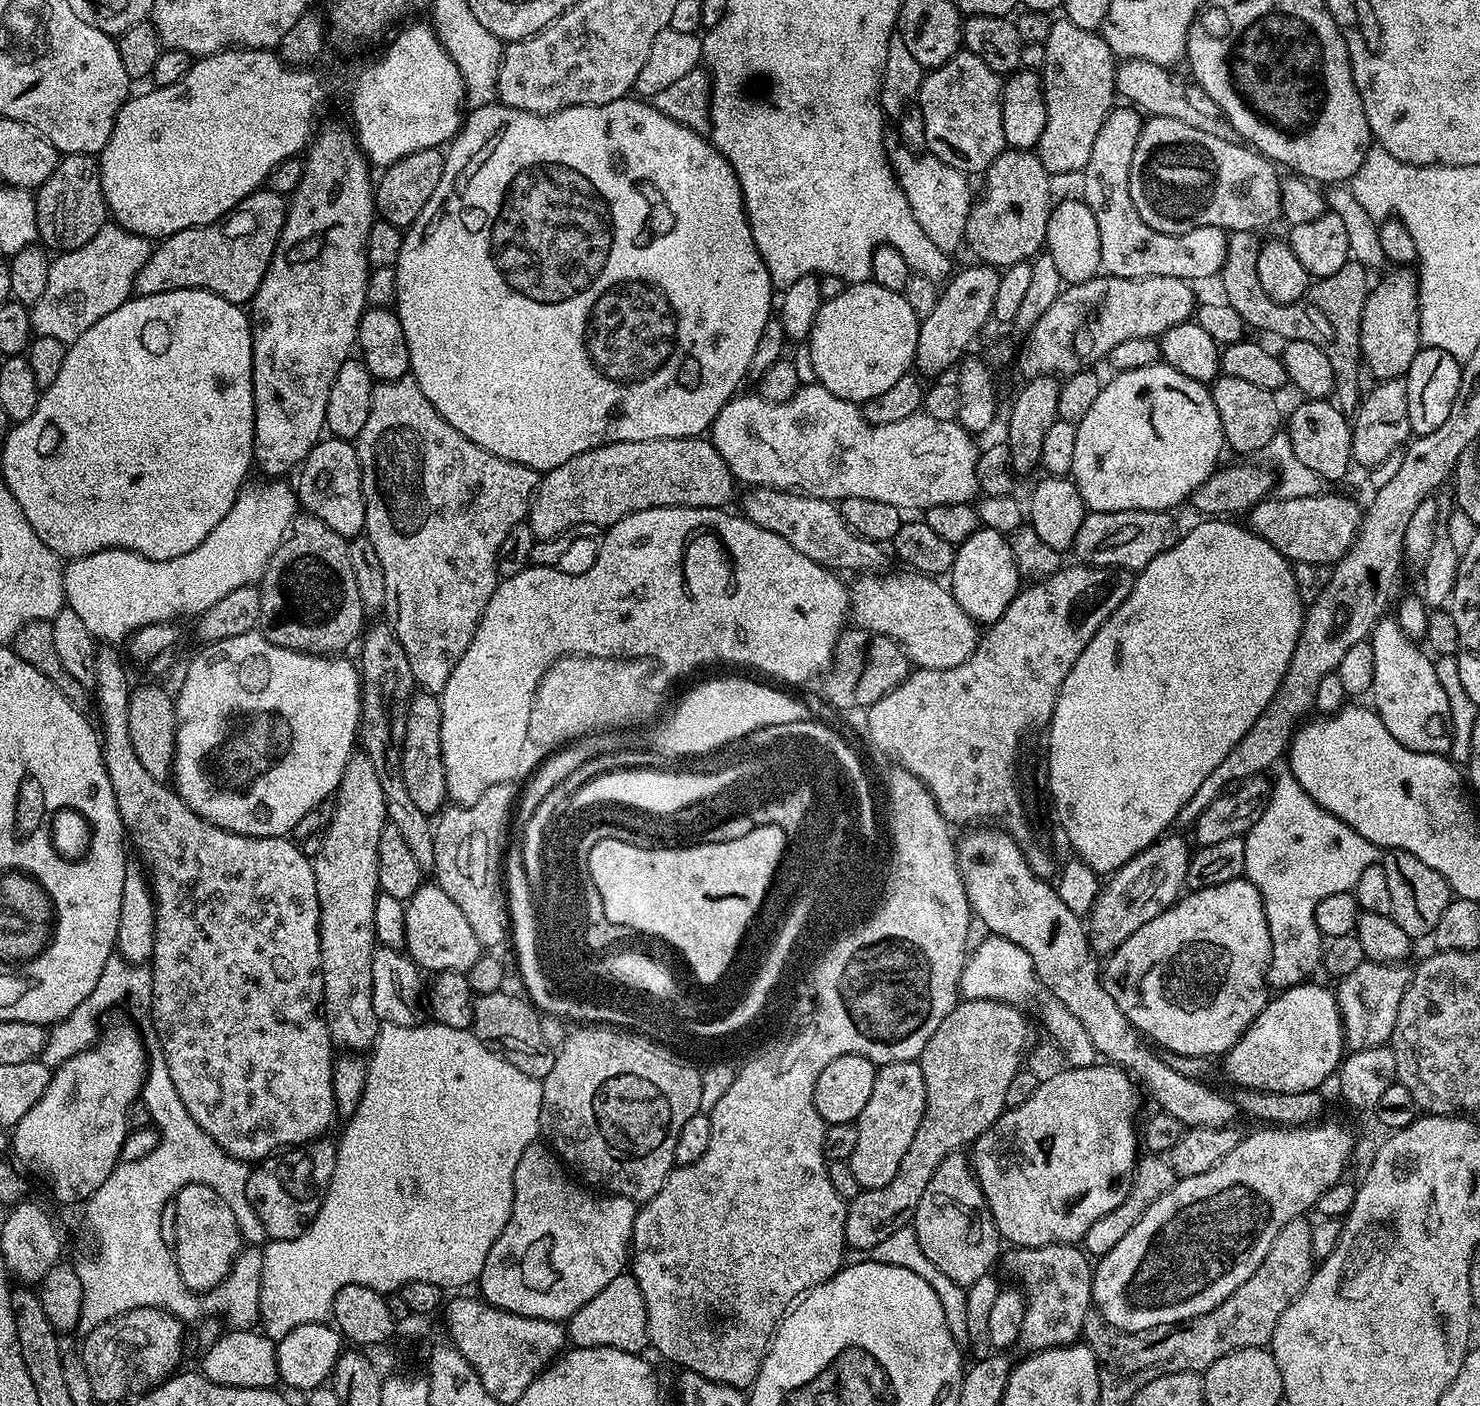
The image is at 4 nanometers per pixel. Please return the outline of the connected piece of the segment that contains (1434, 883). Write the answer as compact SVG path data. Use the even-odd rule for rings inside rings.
M1401 848L1385 851L1382 863L1386 870L1386 879L1390 882L1390 906L1392 907L1392 919L1406 930L1406 934L1413 938L1419 936L1431 937L1438 926L1438 918L1442 918L1442 910L1454 898L1454 893L1449 888L1446 878L1438 874L1438 870L1426 866L1422 858L1414 858Z

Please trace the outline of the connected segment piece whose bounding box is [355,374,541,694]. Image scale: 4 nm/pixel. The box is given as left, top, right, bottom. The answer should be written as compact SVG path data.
M411 374L398 378L397 380L381 380L372 390L372 409L370 418L366 418L366 426L362 426L360 435L355 441L356 453L360 459L360 485L364 491L364 532L374 542L374 550L382 562L382 571L386 573L386 602L384 603L383 615L387 623L392 625L398 642L402 642L402 650L406 650L406 658L410 658L410 670L414 674L417 685L425 692L439 694L444 691L446 682L458 666L458 658L466 654L470 642L474 638L474 630L494 594L498 577L496 574L496 551L502 546L510 526L521 523L527 517L528 509L532 506L532 497L536 495L536 488L540 485L541 473L527 468L524 464L515 464L509 460L498 458L490 454L482 446L470 442L422 394L418 382Z

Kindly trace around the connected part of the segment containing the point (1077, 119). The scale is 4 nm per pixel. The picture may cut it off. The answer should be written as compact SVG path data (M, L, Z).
M1066 18L1053 23L1049 36L1043 42L1045 62L1042 69L1044 93L1046 94L1046 130L1042 130L1042 138L1036 143L1035 153L1042 166L1053 177L1064 176L1067 172L1083 173L1086 162L1090 162L1090 150L1094 150L1094 138L1098 138L1098 130L1102 130L1102 122L1106 122L1112 113L1114 101L1117 99L1116 69L1118 58L1110 50L1099 31L1082 30L1082 26L1074 26Z

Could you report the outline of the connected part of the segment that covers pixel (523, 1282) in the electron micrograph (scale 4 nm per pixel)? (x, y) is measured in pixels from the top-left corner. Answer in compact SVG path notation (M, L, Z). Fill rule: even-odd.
M543 1143L528 1144L526 1150L522 1150L522 1158L518 1158L518 1166L514 1166L514 1202L510 1210L510 1218L506 1222L502 1234L494 1242L494 1246L490 1246L490 1254L486 1254L486 1266L482 1266L482 1274L478 1281L478 1289L480 1288L479 1295L485 1303L495 1308L501 1308L506 1312L522 1314L530 1318L567 1322L573 1314L578 1310L582 1310L582 1306L586 1306L586 1302L590 1302L590 1298L594 1298L594 1294L598 1294L598 1290L602 1290L608 1283L614 1282L614 1278L618 1278L625 1271L626 1265L630 1260L632 1224L636 1221L636 1213L638 1211L637 1201L625 1196L597 1194L595 1191L581 1186L575 1179L572 1181L571 1178L573 1179L558 1163L557 1157Z

